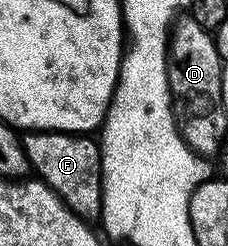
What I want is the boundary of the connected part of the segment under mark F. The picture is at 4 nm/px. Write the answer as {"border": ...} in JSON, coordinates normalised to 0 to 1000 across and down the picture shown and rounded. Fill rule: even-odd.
{"border":[[[171,528],[92,549],[136,695],[272,801],[320,870],[412,894],[447,862],[447,614],[408,557],[294,545],[268,528]],[[167,703],[167,707],[162,707]]]}

